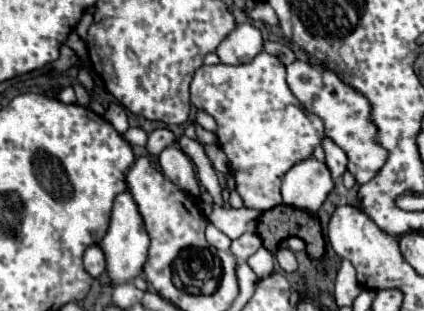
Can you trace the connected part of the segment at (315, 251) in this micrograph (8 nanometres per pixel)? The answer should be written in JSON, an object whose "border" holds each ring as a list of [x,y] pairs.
{"border":[[[278,205],[264,211],[258,219],[258,235],[270,253],[274,253],[284,239],[296,235],[306,241],[310,259],[320,261],[326,255],[326,241],[320,237],[320,219],[290,205]]]}

